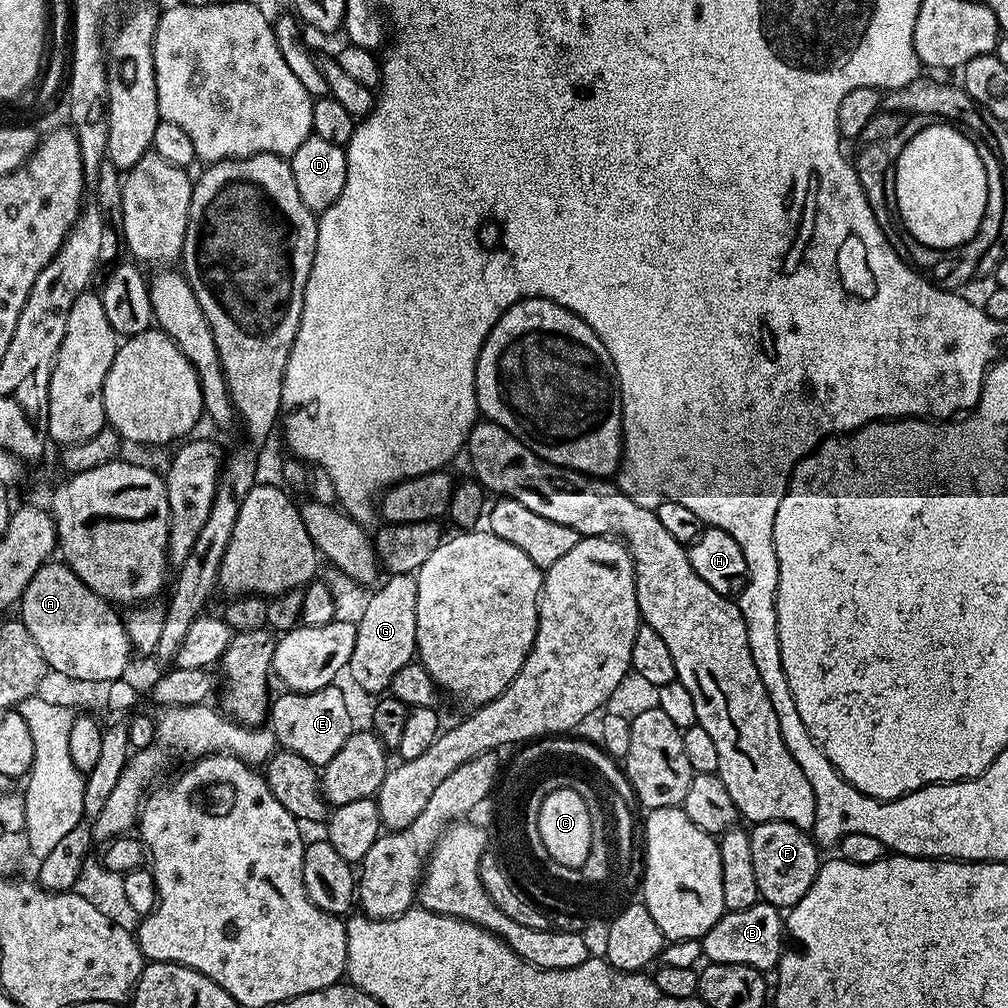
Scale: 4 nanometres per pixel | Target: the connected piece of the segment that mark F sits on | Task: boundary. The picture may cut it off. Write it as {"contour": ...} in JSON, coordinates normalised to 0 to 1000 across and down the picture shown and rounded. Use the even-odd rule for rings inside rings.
{"contour":[[[784,815],[747,816],[742,825],[744,848],[748,851],[748,875],[752,875],[754,893],[775,903],[785,903],[804,883],[815,856],[812,838],[799,822]]]}

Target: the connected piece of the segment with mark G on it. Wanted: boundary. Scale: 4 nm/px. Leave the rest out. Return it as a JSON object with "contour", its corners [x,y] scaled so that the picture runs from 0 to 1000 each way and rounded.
{"contour":[[[386,570],[384,574],[372,584],[373,588],[370,586],[366,590],[363,607],[358,615],[352,618],[351,649],[347,649],[347,657],[343,664],[344,670],[349,670],[350,677],[359,686],[377,687],[373,688],[384,688],[388,684],[389,674],[398,665],[406,662],[413,651],[415,625],[413,572]]]}

